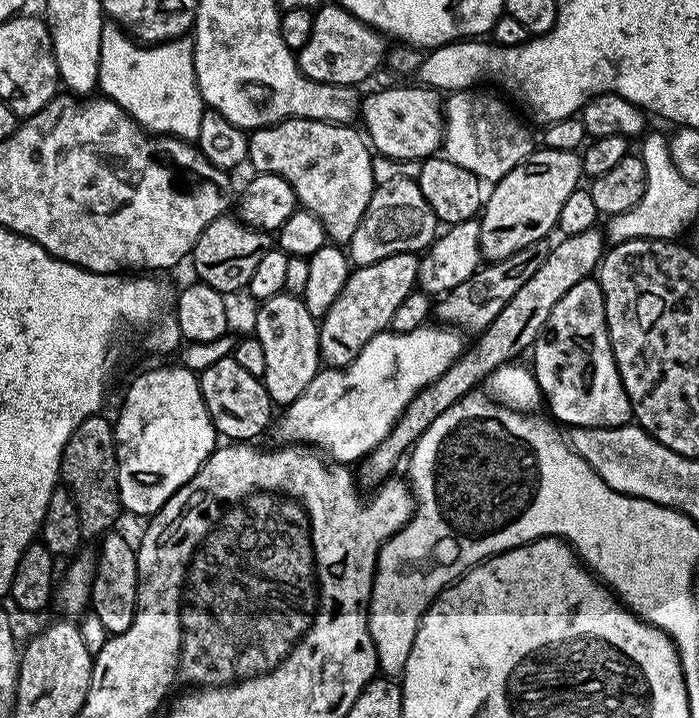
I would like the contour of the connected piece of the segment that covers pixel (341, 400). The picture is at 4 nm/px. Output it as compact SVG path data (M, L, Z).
M432 322L409 332L379 332L370 338L370 342L366 342L366 346L362 346L358 358L354 358L352 364L347 364L345 368L325 367L317 372L310 386L306 386L306 390L302 390L302 394L298 394L298 398L294 398L294 402L283 409L284 417L281 418L280 425L279 420L275 425L277 434L284 439L281 441L311 446L327 454L337 464L348 466L363 460L379 446L386 434L390 434L396 419L403 414L406 406L410 406L413 398L430 382L446 374L448 367L463 355L466 351L463 338L465 339L457 329L437 326Z

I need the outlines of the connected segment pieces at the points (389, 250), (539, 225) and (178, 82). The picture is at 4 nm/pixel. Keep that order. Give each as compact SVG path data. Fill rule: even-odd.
M395 180L379 185L373 191L364 221L354 230L354 238L346 245L353 265L373 264L394 254L423 253L438 235L438 221L430 202L422 198L415 180Z
M541 147L539 150L533 151L532 155L527 160L523 160L518 166L514 166L514 170L510 170L510 174L506 174L501 180L495 181L491 185L492 193L487 193L486 199L482 204L482 211L479 213L478 219L480 222L480 254L485 261L505 260L510 258L510 254L514 254L518 250L522 250L522 246L530 246L530 242L538 242L545 239L549 234L548 231L553 231L558 222L558 214L562 214L562 206L566 203L566 198L570 198L570 194L574 194L574 190L581 187L582 180L582 160L576 152L567 152L566 150L554 150L553 148Z
M105 23L100 47L98 88L141 128L162 136L194 142L206 111L194 74L194 50L188 38L163 44L142 44L132 39L119 24Z

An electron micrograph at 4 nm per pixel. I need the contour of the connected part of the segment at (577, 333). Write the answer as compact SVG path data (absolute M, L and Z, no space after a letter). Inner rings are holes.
M589 278L578 282L578 286L573 286L558 301L558 306L550 310L550 318L546 318L546 326L540 331L540 337L531 349L531 356L530 367L536 374L543 403L546 408L548 404L549 410L553 412L551 415L561 425L573 428L613 428L633 423L630 398L622 386L622 378L618 374L618 366L614 362L610 346L606 306L599 279Z

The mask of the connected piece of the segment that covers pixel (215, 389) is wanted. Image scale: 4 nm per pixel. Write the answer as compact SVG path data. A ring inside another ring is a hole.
M231 355L199 373L202 398L217 433L228 442L252 442L273 423L274 405L263 379L242 370ZM272 420L272 421L271 421ZM225 436L225 437L224 437Z

